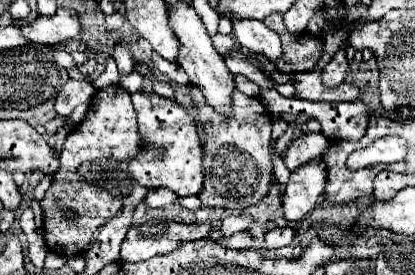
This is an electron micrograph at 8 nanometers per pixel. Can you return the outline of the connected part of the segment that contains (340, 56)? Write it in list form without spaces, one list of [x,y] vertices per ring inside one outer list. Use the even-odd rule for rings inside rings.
[[[348,39],[345,40],[340,51],[330,59],[330,63],[324,65],[322,75],[320,75],[322,85],[326,85],[326,87],[338,87],[338,85],[344,81],[346,71],[348,71],[348,65],[346,65],[346,51],[349,45],[350,42]]]

